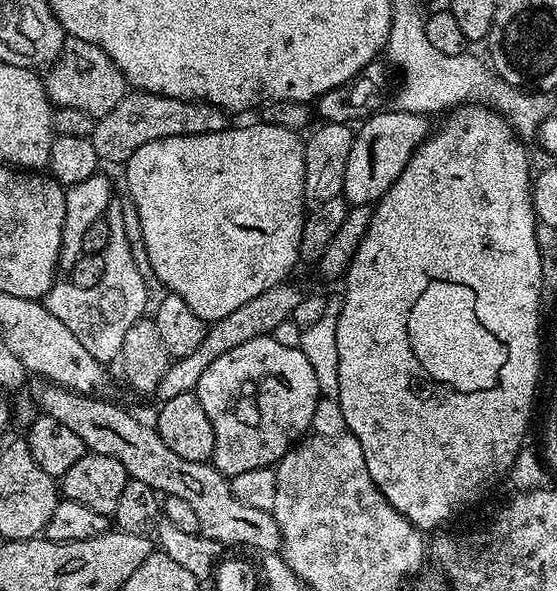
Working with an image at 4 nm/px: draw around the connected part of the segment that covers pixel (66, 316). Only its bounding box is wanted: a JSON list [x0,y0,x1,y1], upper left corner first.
[45,212,148,364]

